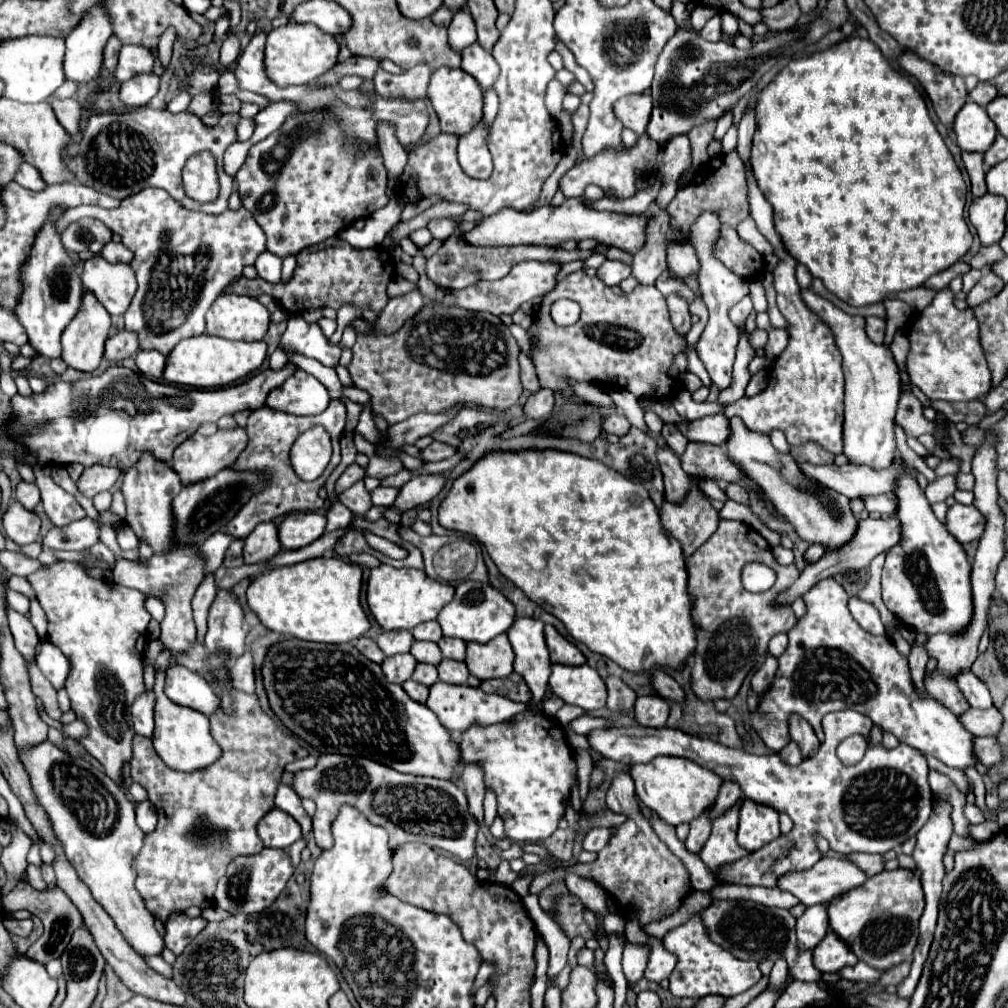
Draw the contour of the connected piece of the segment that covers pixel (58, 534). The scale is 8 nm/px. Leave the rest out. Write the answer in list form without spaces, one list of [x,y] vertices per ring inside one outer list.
[[[91,518],[71,522],[67,526],[53,526],[41,540],[49,550],[89,550],[99,542],[99,526]]]

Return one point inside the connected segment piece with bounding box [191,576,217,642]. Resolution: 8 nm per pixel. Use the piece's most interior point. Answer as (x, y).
(205, 594)

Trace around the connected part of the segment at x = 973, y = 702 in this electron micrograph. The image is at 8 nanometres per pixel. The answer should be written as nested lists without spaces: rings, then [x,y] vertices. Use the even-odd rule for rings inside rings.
[[[971,670],[957,674],[957,684],[959,684],[959,690],[963,692],[965,700],[969,702],[969,706],[973,706],[973,708],[991,708],[993,706],[989,688]]]

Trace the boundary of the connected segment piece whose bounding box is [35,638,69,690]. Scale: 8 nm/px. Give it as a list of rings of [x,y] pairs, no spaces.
[[[43,638],[43,648],[35,656],[35,662],[37,662],[39,670],[45,674],[45,678],[55,686],[55,690],[61,690],[65,686],[65,680],[67,680],[67,674],[69,674],[67,658],[47,638]]]

